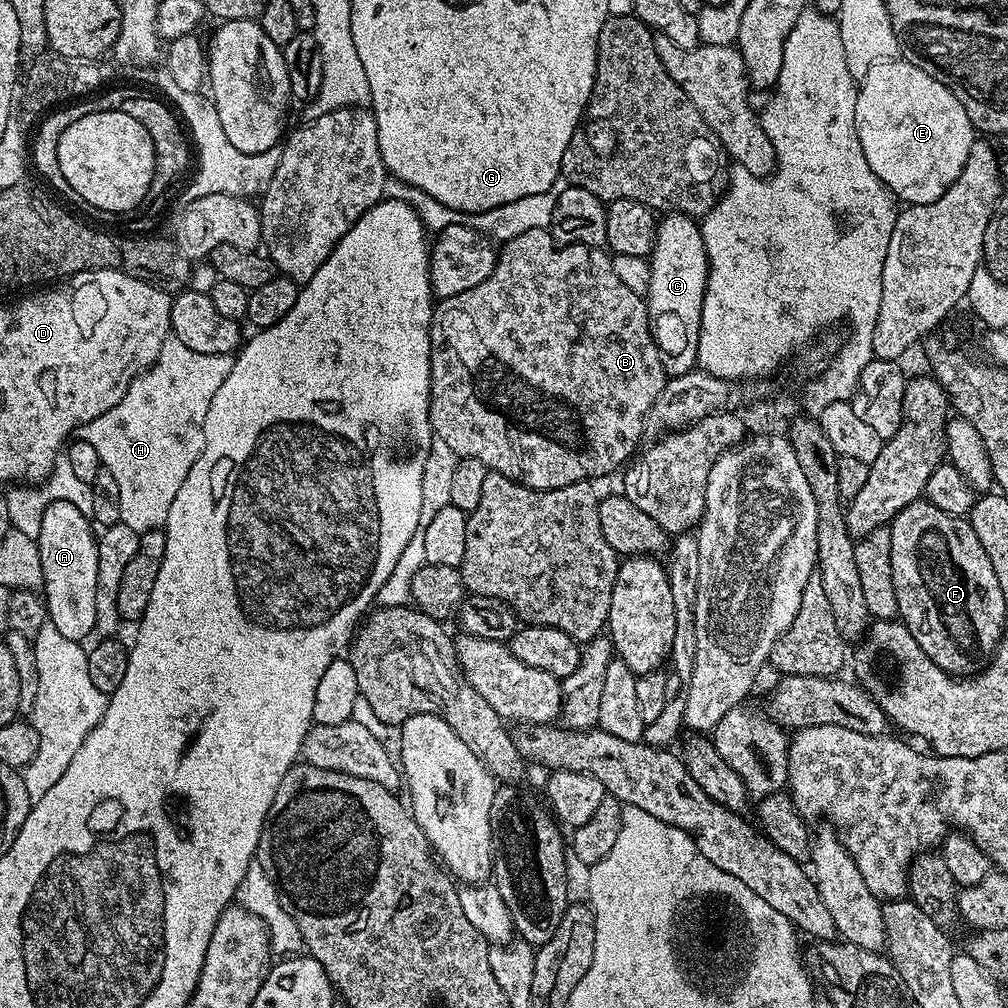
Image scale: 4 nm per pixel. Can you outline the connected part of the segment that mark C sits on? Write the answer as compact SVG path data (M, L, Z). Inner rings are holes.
M683 212L665 215L656 226L656 240L650 255L650 286L648 287L648 323L652 325L652 337L662 358L662 366L669 377L681 376L693 371L698 364L698 342L702 322L702 302L708 281L708 255L700 225L693 217Z

